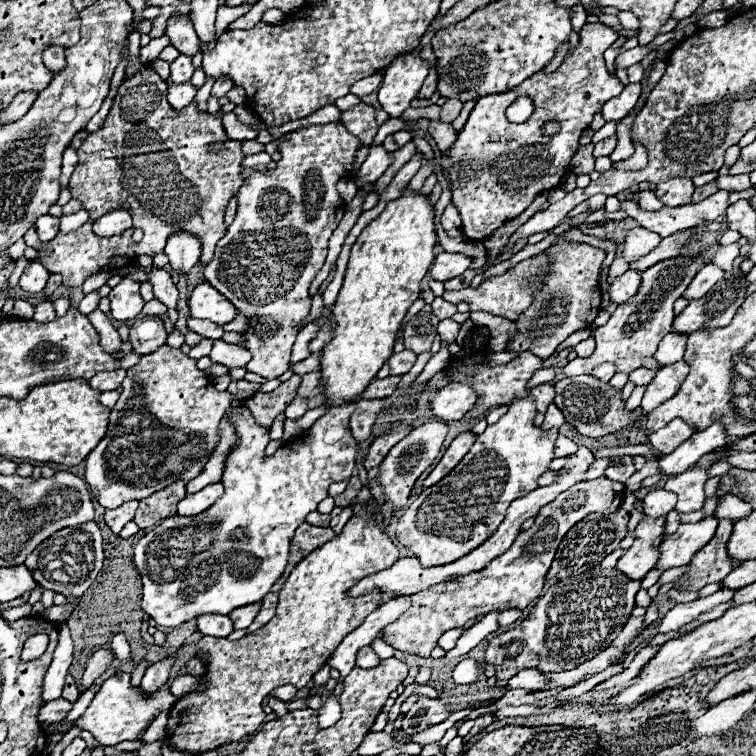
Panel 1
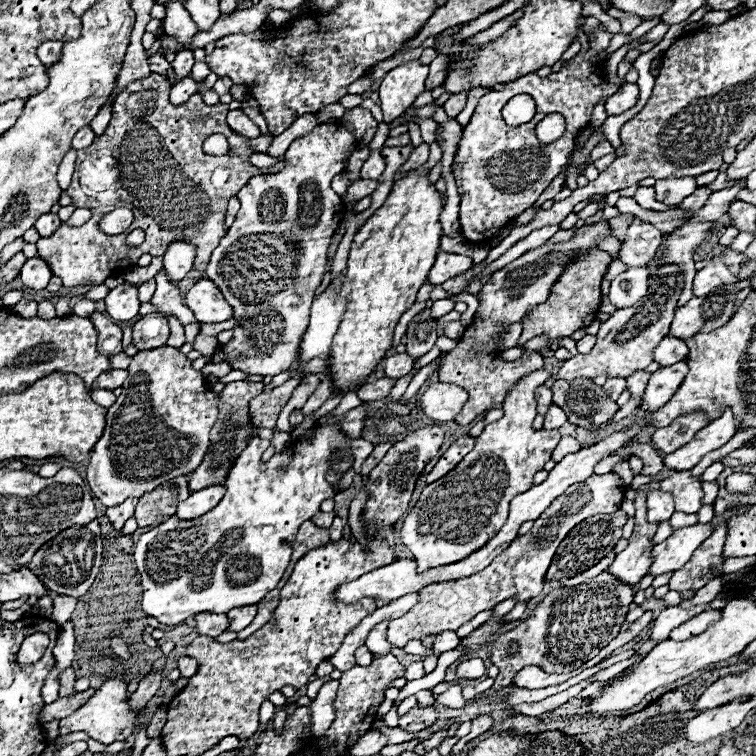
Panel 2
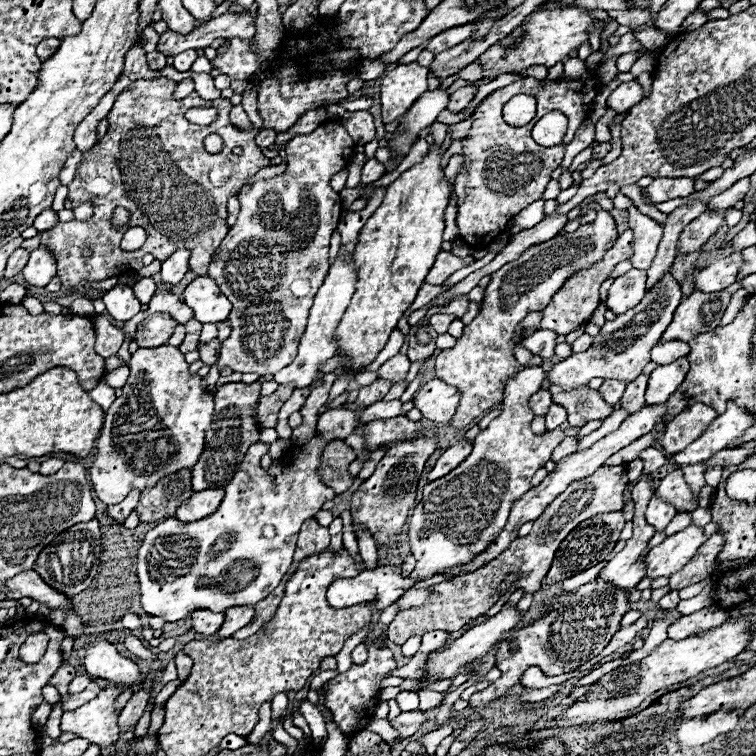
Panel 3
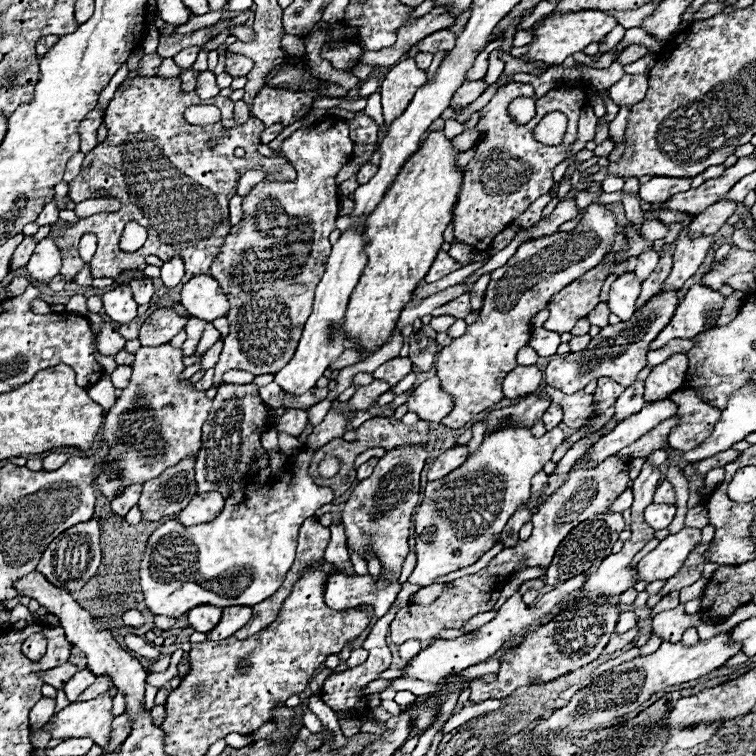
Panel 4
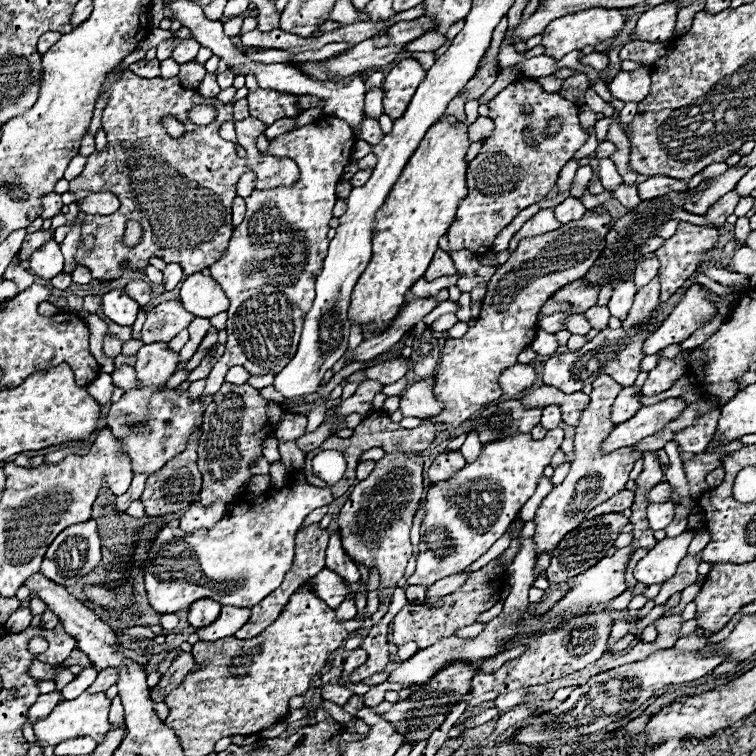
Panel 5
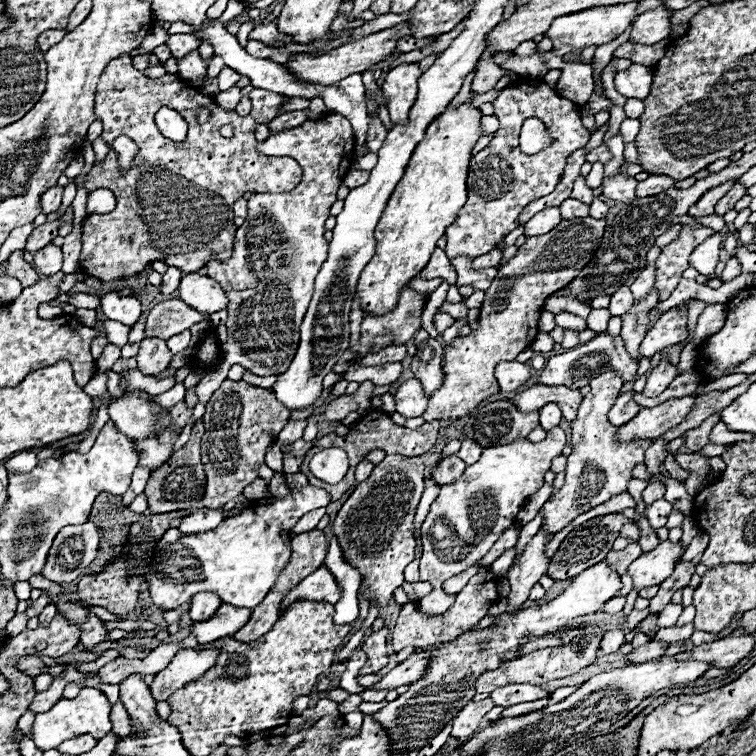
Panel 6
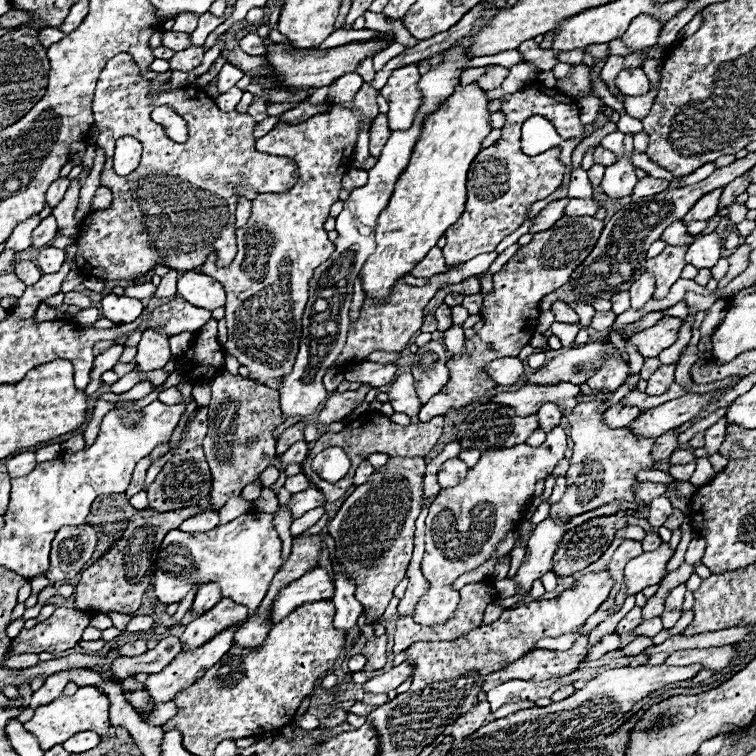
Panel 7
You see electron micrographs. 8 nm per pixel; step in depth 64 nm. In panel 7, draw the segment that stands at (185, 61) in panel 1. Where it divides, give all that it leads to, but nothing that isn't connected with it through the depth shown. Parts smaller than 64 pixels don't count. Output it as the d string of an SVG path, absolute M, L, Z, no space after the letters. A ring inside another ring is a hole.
M164 32L162 46L170 48L170 50L174 50L174 52L182 52L182 50L190 48L192 42L190 42L190 36L184 34L184 32Z

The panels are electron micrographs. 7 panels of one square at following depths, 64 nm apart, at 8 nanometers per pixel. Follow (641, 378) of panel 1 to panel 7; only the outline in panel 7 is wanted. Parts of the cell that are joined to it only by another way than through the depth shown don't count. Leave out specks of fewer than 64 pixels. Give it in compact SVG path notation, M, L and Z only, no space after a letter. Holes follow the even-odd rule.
M614 404L604 412L604 422L610 428L624 428L630 424L630 420L634 420L634 416L638 416L642 410L636 406L624 406L624 404Z

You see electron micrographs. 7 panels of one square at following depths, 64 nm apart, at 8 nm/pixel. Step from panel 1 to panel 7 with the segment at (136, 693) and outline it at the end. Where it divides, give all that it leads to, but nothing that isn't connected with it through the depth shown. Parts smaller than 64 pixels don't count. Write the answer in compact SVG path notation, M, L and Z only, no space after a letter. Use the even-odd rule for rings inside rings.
M84 686L84 688L78 688L78 692L74 696L60 696L54 702L50 702L48 706L36 708L32 720L26 722L24 728L38 738L42 750L50 750L52 746L68 740L70 736L74 736L78 732L86 732L86 730L92 730L98 736L106 736L110 730L108 708L110 708L110 704L108 704L108 698L104 692L100 692L94 686Z

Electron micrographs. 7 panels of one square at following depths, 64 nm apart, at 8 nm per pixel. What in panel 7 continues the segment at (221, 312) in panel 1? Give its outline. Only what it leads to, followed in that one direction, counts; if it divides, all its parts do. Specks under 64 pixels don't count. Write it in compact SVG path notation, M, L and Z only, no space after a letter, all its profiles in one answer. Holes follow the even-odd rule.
M194 270L184 272L178 278L178 296L206 310L216 310L226 304L226 294L224 294L222 284L218 284L212 276L198 274Z

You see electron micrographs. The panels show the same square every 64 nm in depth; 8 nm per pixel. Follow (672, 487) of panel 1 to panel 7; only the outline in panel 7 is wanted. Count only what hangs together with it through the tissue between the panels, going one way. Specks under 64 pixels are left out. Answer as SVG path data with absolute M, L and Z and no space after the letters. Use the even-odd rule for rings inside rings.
M640 482L638 490L636 490L636 498L642 500L644 504L650 504L654 498L662 496L666 492L666 484L660 482Z

